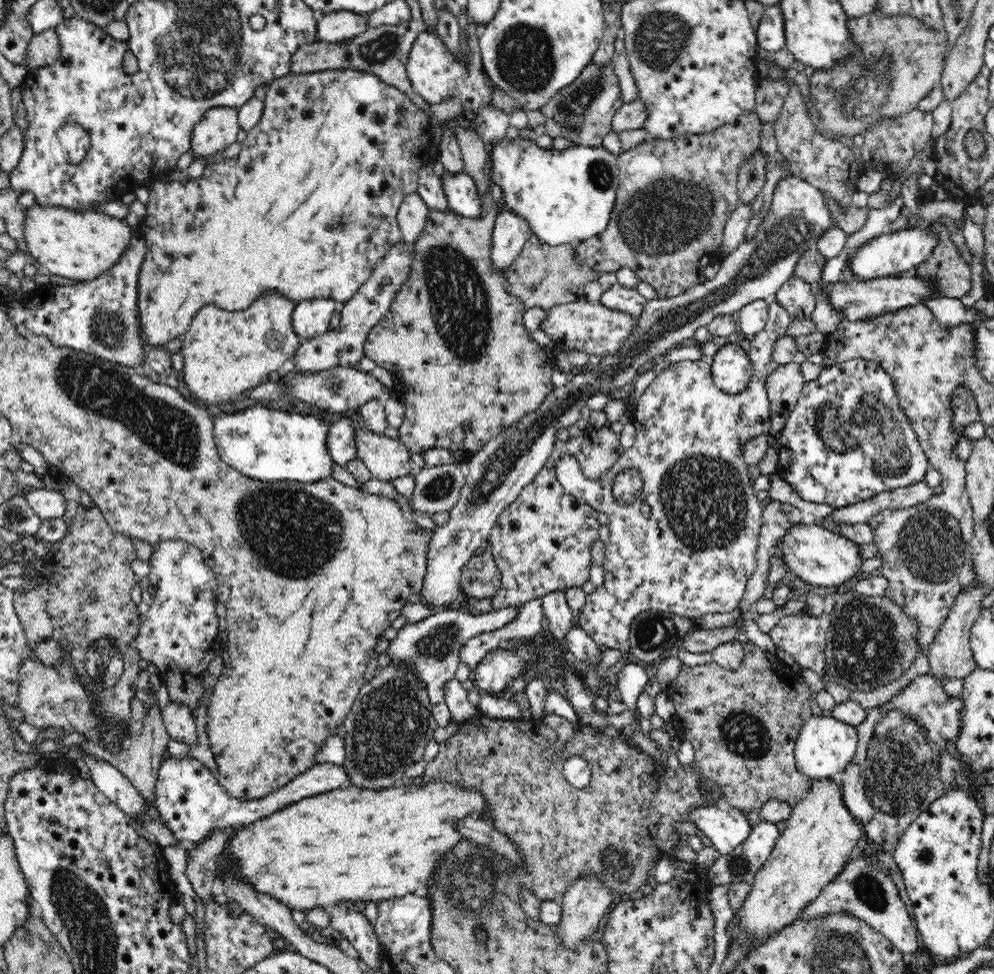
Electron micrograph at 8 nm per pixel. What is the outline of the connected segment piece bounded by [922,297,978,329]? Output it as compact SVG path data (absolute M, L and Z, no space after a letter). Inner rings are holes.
M934 298L922 303L936 317L940 326L950 329L963 323L975 324L978 316L973 314L973 310L966 310L961 300L956 298Z

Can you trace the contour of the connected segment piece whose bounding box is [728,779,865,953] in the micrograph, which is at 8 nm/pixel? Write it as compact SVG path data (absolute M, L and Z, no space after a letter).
M830 779L817 780L812 790L803 796L799 804L793 808L787 819L786 829L781 832L775 847L758 870L752 882L751 892L748 892L742 906L734 912L734 927L736 934L730 935L730 947L746 947L748 953L761 947L770 937L783 928L801 918L804 909L822 894L822 890L833 882L840 870L858 848L865 842L863 828L845 808L841 788L834 788Z

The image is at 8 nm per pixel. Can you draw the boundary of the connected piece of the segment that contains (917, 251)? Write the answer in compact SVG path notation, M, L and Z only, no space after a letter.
M914 227L893 233L875 236L865 242L850 256L848 270L856 281L874 280L876 278L898 277L902 272L916 268L928 260L932 248L936 246L936 233L930 227Z

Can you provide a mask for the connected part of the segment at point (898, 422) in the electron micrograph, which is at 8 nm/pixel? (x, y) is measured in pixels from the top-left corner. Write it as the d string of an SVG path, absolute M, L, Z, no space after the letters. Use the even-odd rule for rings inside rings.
M856 359L823 368L816 380L805 381L796 408L792 410L791 415L788 416L787 423L775 439L773 445L777 448L779 456L775 472L782 480L788 482L788 487L792 488L792 491L800 499L808 501L808 503L826 504L834 508L842 508L842 506L866 500L866 498L870 498L876 494L907 487L924 480L929 460L919 444L917 434L913 431L910 421L907 419L901 406L900 397L898 397L891 377L888 376L888 373L877 362Z

